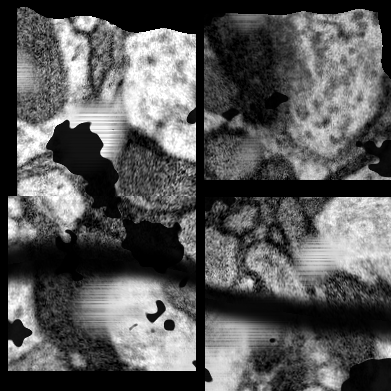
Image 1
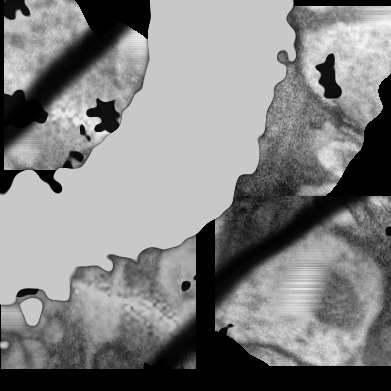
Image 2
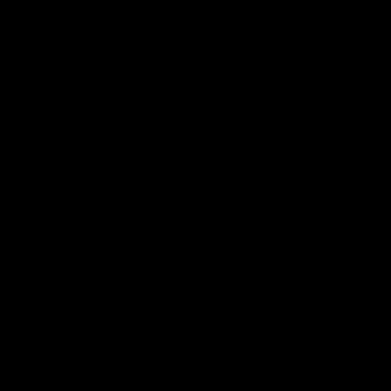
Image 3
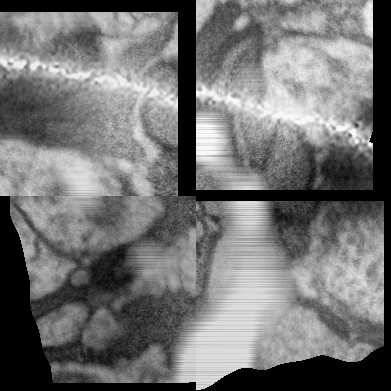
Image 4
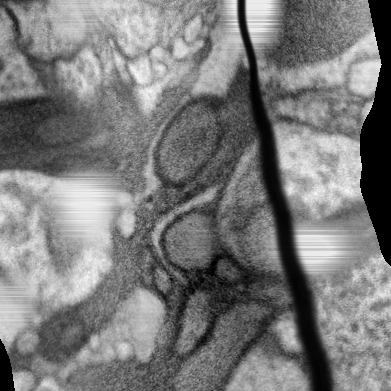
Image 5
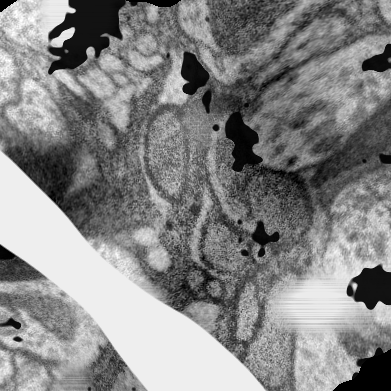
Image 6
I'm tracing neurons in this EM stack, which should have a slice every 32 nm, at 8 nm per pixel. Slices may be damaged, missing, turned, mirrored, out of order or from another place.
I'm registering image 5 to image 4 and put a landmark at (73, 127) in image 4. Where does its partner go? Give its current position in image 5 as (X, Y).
(91, 162)

